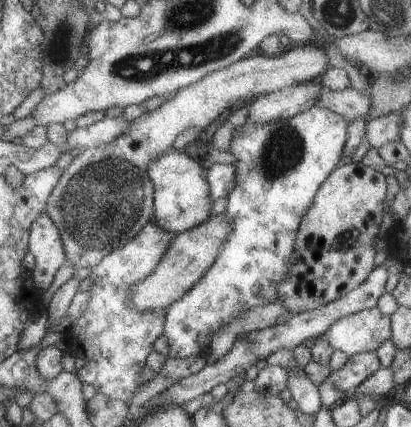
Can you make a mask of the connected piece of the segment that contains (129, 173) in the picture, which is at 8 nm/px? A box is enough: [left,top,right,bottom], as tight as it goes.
[44,43,331,269]

